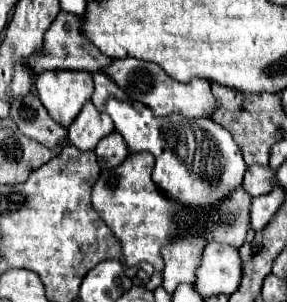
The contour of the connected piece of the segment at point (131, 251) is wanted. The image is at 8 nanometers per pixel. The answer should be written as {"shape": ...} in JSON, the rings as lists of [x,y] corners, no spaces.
{"shape":[[[131,153],[119,167],[103,169],[99,181],[93,185],[91,205],[117,237],[121,245],[123,265],[135,267],[141,261],[151,263],[157,271],[163,269],[161,249],[185,225],[187,213],[177,203],[169,201],[151,179],[153,157],[151,153]]]}

